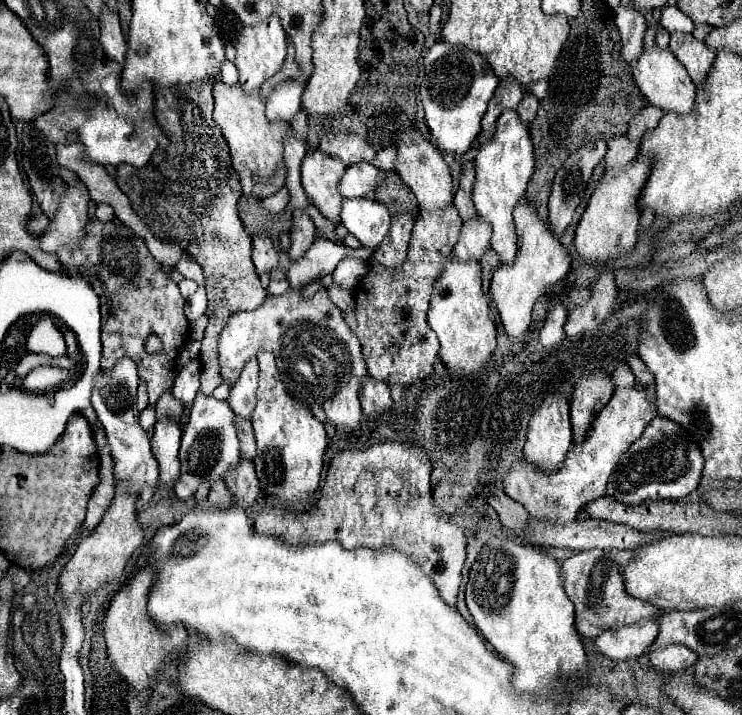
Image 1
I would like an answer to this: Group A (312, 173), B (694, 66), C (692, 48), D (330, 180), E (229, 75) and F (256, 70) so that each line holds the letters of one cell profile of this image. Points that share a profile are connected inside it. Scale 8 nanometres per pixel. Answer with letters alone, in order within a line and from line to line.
A D
B C
E
F

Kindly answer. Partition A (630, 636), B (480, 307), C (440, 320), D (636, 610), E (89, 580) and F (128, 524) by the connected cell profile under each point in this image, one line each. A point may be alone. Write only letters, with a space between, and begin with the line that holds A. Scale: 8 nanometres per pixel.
A
B C
D
E F

